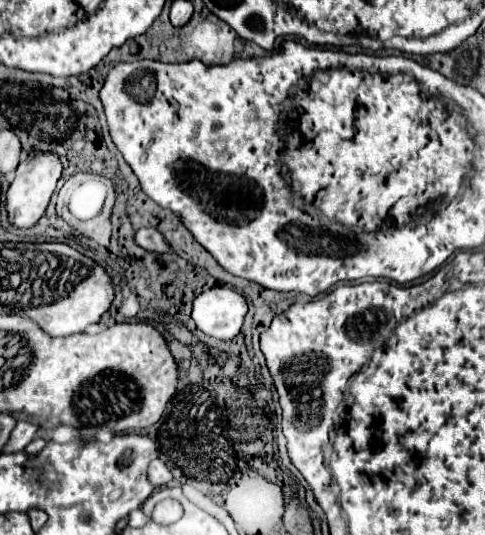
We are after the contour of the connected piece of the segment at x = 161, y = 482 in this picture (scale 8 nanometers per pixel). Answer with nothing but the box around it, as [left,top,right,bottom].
[148,458,172,488]

